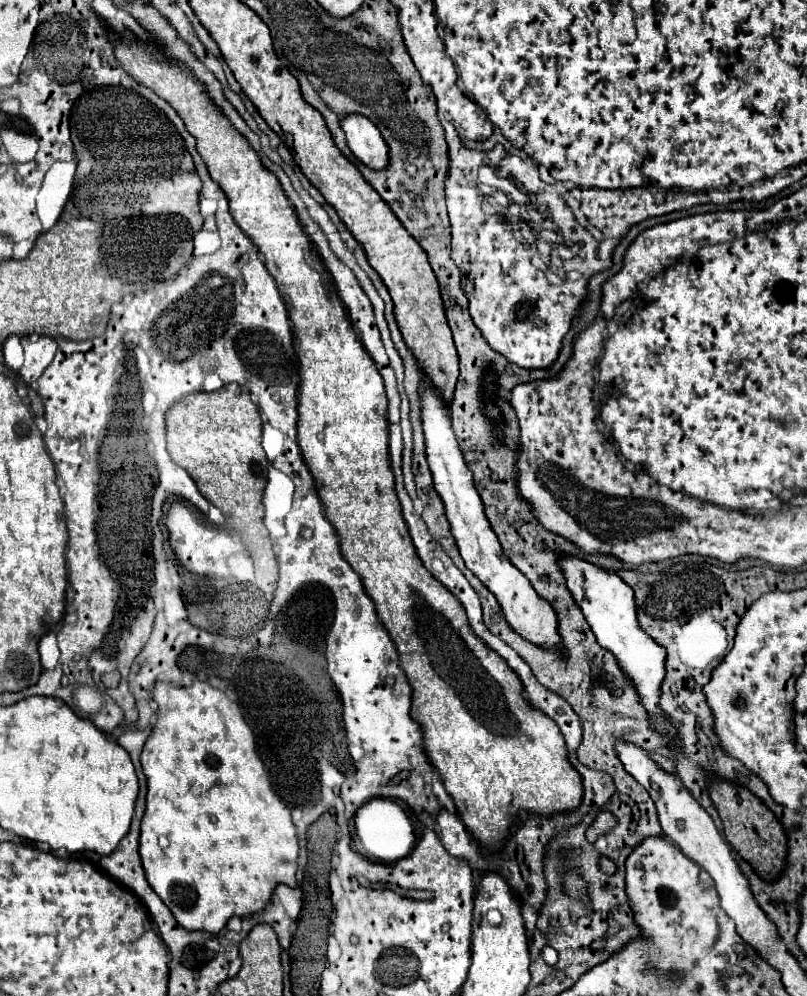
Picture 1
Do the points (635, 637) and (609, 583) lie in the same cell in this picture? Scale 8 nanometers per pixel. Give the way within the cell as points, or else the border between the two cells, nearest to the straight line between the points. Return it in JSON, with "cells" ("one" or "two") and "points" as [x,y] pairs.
{"cells":"one","points":[[622,628]]}

